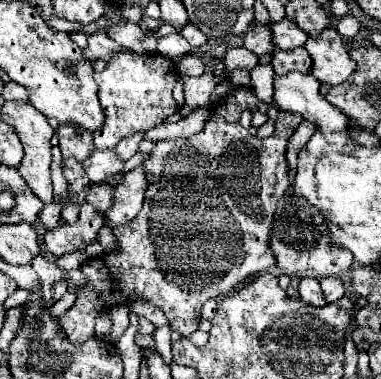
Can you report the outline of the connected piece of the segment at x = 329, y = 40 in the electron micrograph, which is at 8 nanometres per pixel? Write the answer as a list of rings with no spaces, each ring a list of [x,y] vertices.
[[[330,26],[318,38],[308,38],[304,48],[310,52],[314,66],[312,74],[328,86],[338,86],[354,72],[356,64],[350,60],[348,48],[344,46],[340,32]]]

